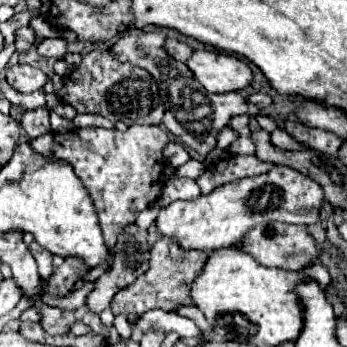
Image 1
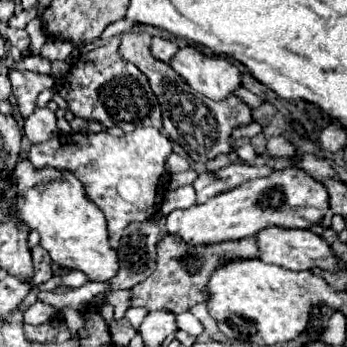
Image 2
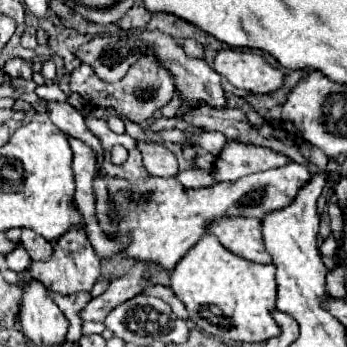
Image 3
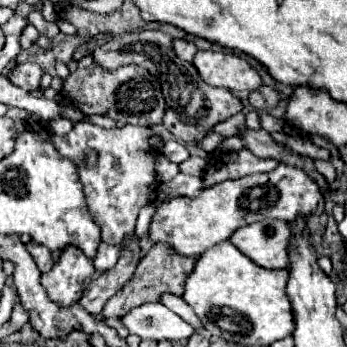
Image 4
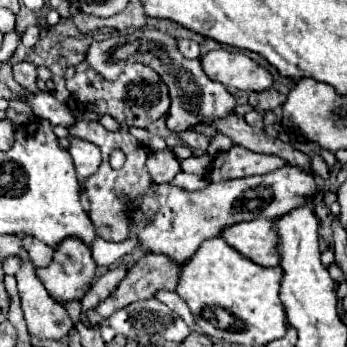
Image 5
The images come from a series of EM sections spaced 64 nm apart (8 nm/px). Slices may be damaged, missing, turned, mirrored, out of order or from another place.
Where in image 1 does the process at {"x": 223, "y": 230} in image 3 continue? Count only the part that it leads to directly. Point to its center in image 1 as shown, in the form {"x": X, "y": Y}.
{"x": 284, "y": 246}

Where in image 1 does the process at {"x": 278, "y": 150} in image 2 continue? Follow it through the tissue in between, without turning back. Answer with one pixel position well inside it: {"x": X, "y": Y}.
{"x": 279, "y": 138}

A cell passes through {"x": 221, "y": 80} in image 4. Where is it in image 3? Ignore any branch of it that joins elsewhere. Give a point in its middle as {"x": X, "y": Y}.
{"x": 247, "y": 70}

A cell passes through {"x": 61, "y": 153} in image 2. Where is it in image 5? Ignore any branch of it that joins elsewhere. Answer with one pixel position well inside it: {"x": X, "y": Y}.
{"x": 110, "y": 217}

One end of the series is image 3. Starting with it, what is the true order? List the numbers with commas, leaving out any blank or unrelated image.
3, 5, 4, 1, 2

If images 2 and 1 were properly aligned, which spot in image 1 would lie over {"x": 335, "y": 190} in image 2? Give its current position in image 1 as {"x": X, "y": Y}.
{"x": 331, "y": 189}

